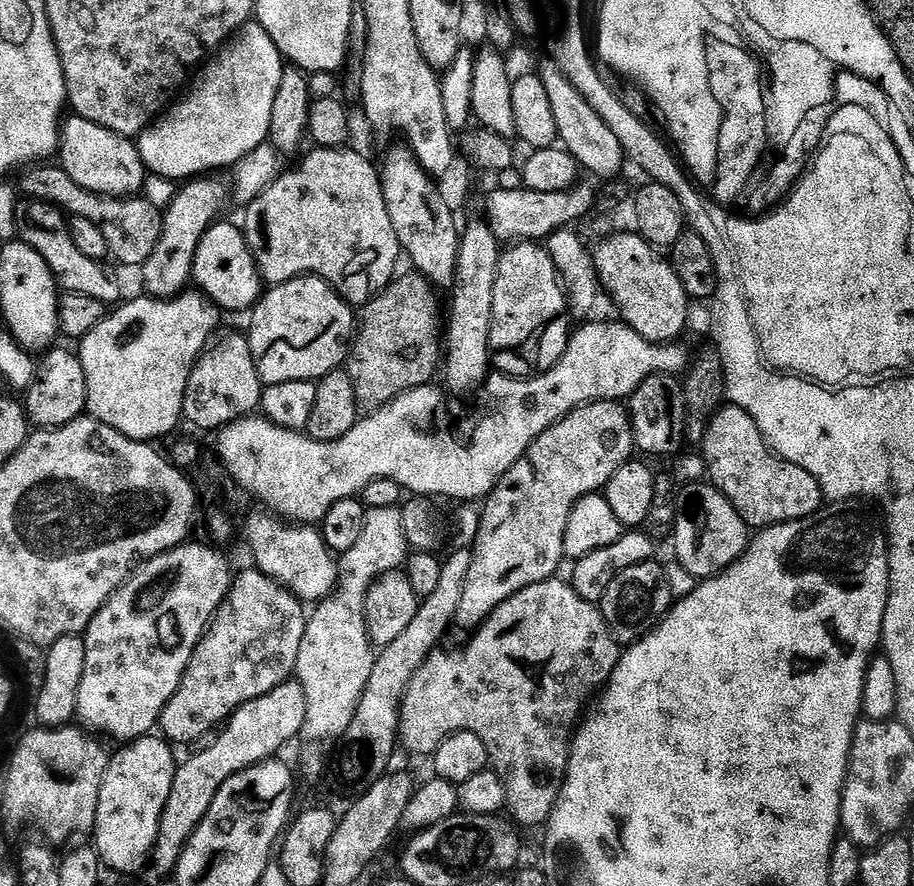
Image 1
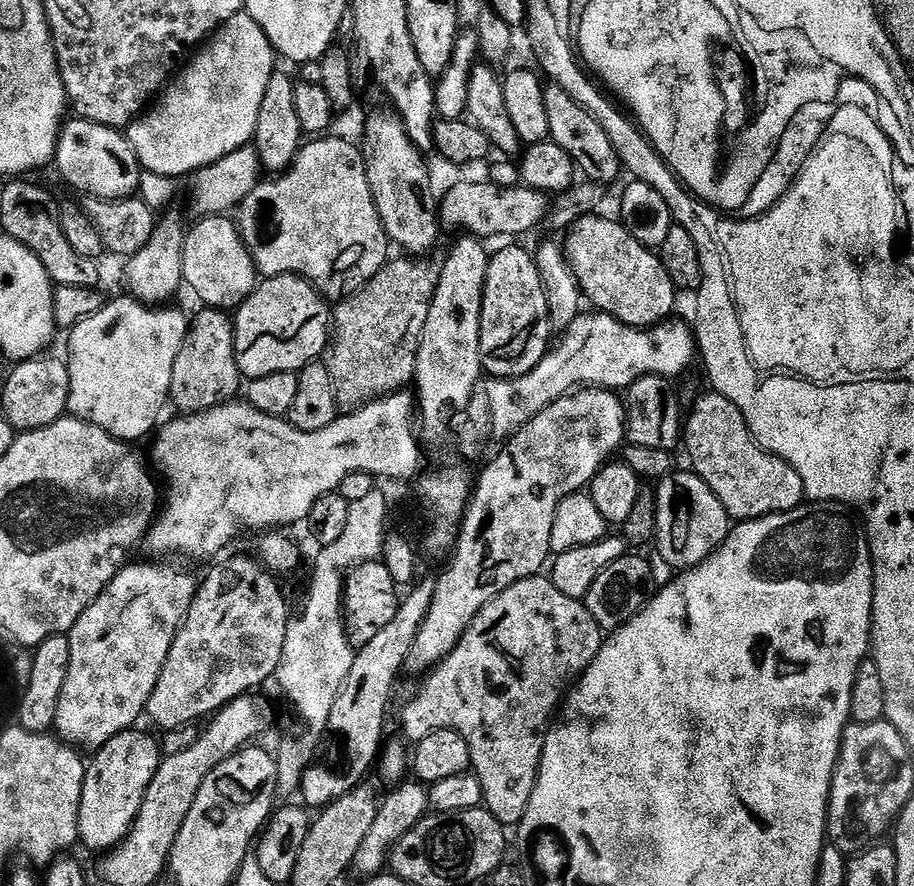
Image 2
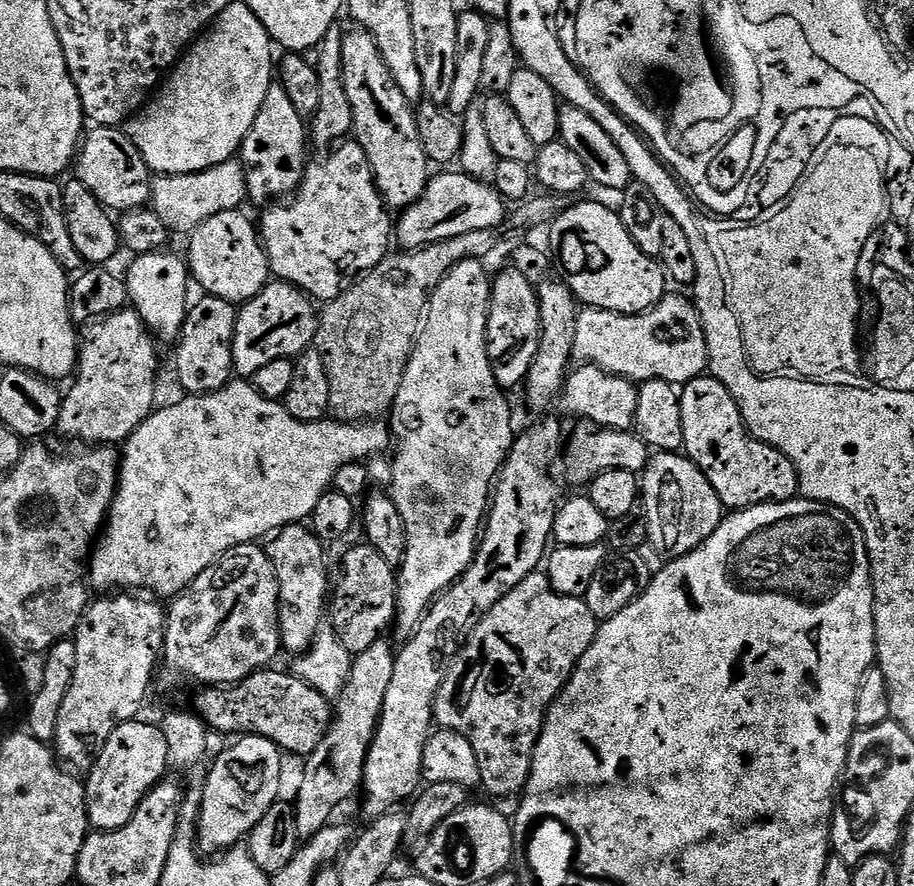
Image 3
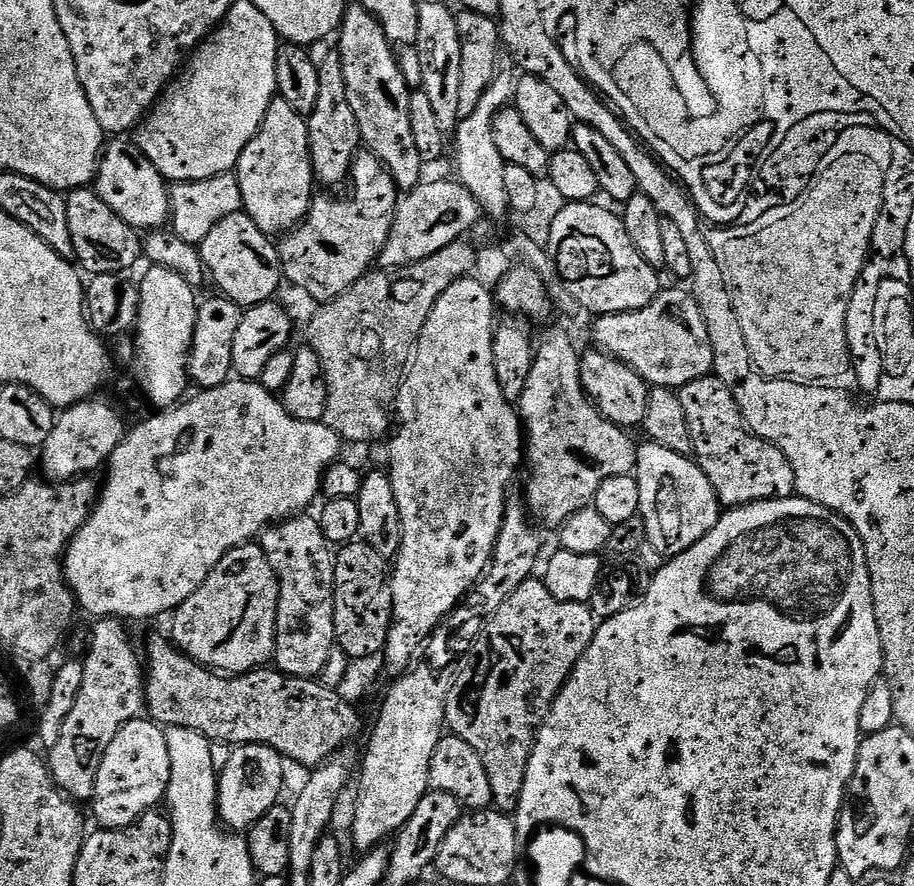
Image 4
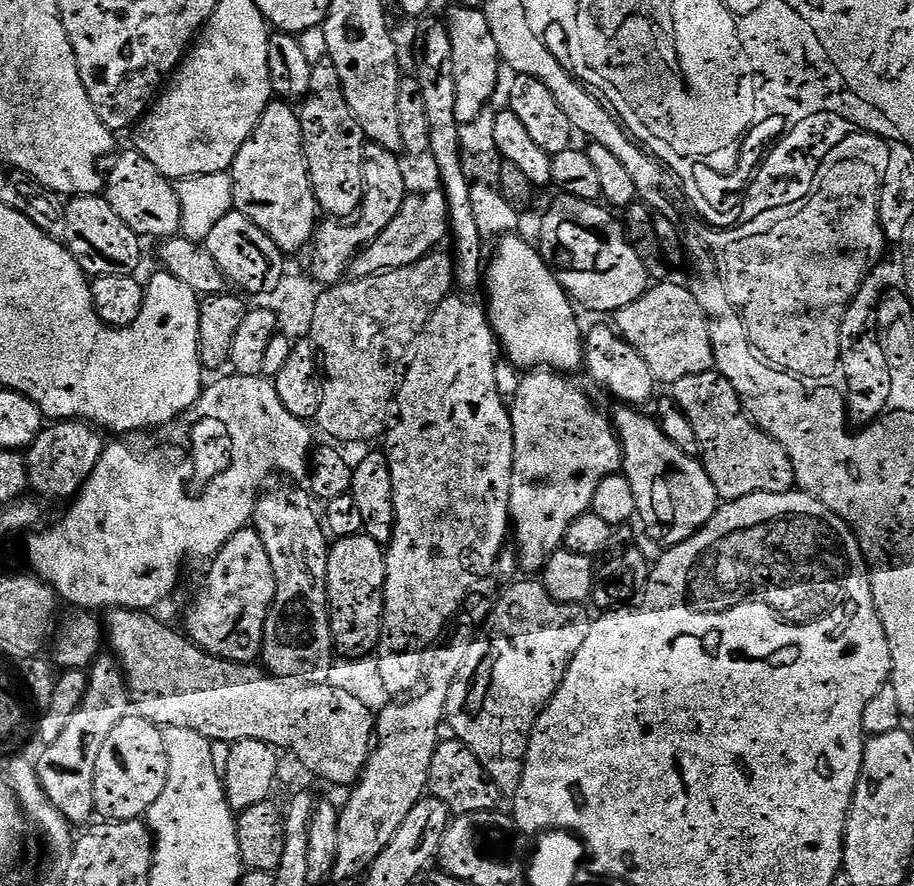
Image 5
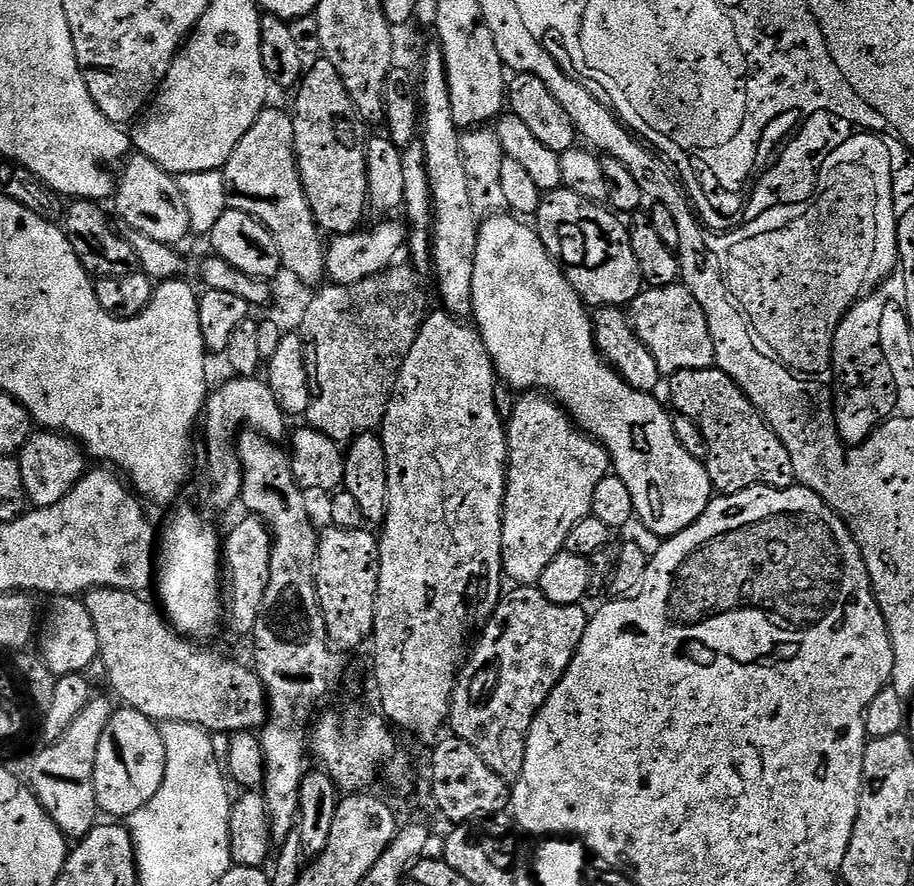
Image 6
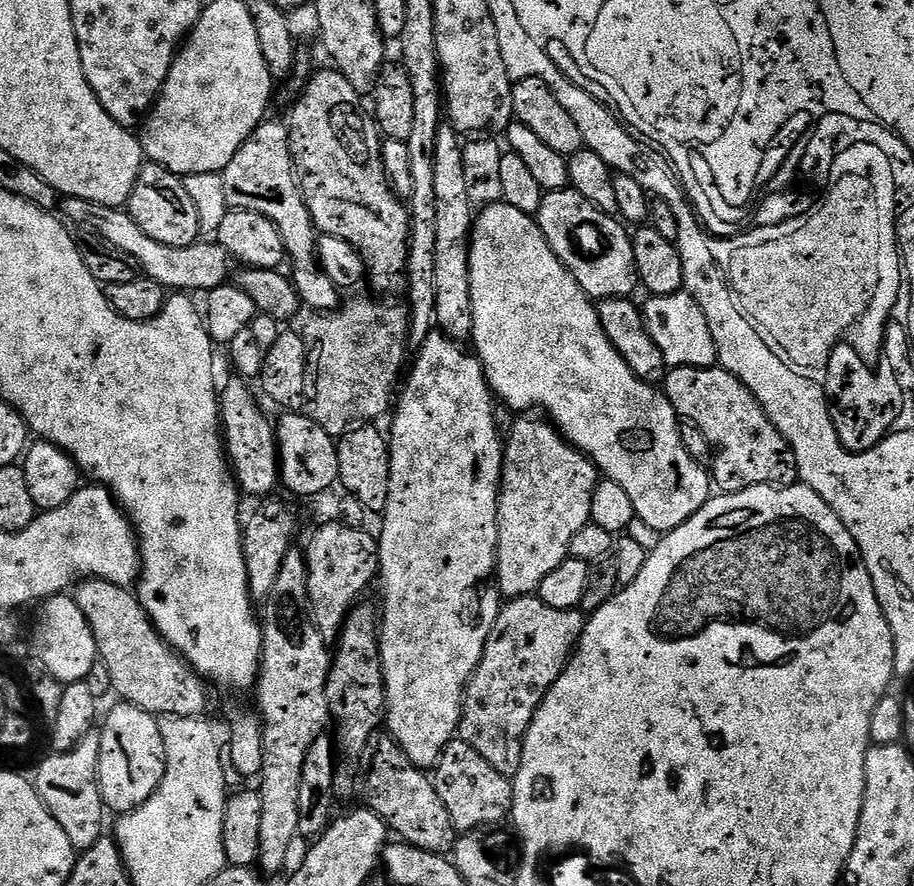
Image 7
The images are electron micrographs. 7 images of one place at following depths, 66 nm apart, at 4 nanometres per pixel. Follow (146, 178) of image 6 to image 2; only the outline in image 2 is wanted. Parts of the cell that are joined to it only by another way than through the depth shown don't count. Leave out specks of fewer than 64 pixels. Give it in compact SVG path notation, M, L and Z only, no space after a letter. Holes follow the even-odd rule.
M72 118L65 123L60 130L60 142L56 147L56 158L54 168L60 171L61 176L72 188L78 188L86 192L89 197L97 200L119 201L135 197L142 188L142 169L140 159L134 150L134 146L129 142L127 135L118 130L119 127L107 128L97 124L92 118Z

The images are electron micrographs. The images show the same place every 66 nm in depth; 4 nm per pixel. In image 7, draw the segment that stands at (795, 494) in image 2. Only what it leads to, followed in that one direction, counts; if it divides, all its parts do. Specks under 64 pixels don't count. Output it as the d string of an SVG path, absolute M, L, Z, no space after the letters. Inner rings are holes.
M722 367L714 368L674 368L669 371L662 385L662 391L667 396L668 401L674 406L677 416L683 418L687 423L698 426L698 430L702 430L702 434L706 434L706 438L710 438L714 449L714 469L716 468L716 476L714 472L714 484L720 487L721 493L740 492L744 488L753 488L754 486L762 486L763 484L771 484L773 486L791 486L797 483L798 469L796 466L796 456L792 453L792 446L788 443L788 439L778 429L772 425L772 420L764 413L764 407L756 401L756 396L747 386L743 384L734 374L730 374Z

